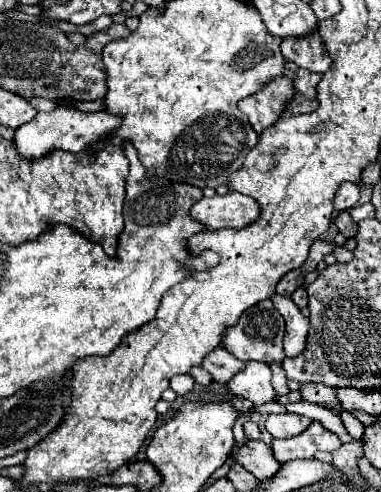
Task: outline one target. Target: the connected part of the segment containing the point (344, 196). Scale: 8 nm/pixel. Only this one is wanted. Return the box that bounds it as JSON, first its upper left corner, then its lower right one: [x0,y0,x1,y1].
[333,181,359,211]

